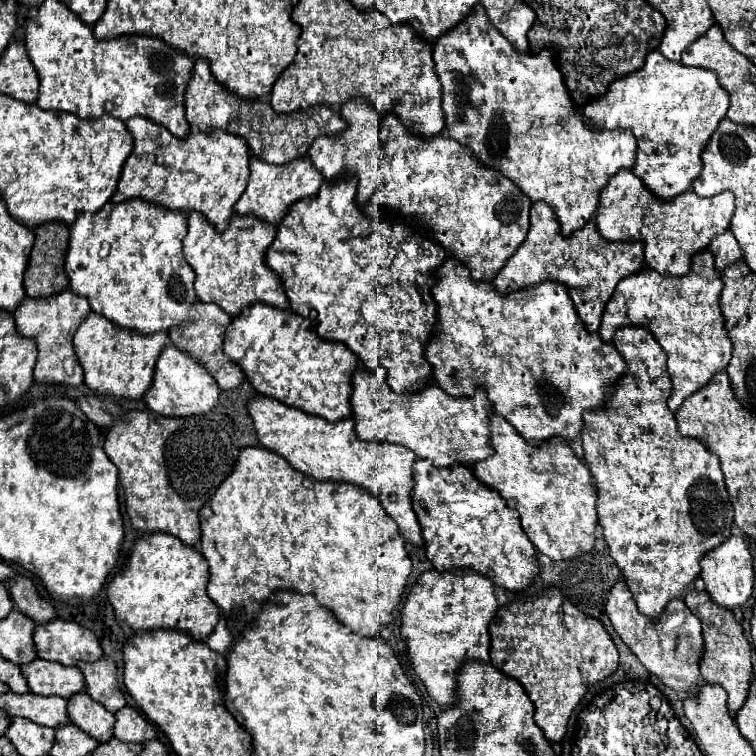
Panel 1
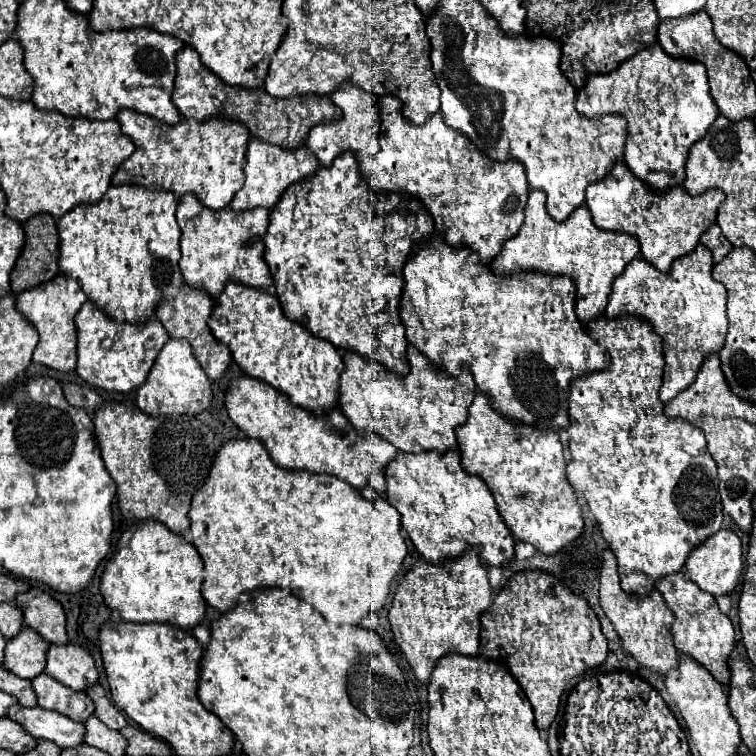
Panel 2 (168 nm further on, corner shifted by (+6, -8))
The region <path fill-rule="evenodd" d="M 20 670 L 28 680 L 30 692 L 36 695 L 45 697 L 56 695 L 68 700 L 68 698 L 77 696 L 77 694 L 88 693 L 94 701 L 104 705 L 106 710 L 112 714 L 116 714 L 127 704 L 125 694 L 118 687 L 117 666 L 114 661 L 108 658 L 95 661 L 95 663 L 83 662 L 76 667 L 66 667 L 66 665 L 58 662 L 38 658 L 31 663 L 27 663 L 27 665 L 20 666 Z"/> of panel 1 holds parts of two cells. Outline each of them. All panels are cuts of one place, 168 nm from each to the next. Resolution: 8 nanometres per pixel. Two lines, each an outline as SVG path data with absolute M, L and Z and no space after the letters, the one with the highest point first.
M38 658L20 666L20 670L28 680L30 692L36 695L56 695L68 700L85 693L85 679L77 666L66 667L58 662Z
M103 658L95 663L83 662L77 667L85 679L85 693L94 701L104 705L112 714L126 706L125 694L118 687L117 666L114 661Z

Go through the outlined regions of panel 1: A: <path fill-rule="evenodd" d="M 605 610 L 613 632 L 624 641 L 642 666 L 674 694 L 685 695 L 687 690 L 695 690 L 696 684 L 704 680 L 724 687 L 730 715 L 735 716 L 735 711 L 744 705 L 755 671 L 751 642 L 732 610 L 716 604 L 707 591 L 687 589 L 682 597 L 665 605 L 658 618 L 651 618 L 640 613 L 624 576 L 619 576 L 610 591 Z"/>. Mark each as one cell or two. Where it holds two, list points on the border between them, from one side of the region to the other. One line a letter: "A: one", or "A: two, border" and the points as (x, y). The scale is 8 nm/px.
A: two, border (682, 597), (684, 604), (701, 624), (702, 649), (698, 660), (701, 679)

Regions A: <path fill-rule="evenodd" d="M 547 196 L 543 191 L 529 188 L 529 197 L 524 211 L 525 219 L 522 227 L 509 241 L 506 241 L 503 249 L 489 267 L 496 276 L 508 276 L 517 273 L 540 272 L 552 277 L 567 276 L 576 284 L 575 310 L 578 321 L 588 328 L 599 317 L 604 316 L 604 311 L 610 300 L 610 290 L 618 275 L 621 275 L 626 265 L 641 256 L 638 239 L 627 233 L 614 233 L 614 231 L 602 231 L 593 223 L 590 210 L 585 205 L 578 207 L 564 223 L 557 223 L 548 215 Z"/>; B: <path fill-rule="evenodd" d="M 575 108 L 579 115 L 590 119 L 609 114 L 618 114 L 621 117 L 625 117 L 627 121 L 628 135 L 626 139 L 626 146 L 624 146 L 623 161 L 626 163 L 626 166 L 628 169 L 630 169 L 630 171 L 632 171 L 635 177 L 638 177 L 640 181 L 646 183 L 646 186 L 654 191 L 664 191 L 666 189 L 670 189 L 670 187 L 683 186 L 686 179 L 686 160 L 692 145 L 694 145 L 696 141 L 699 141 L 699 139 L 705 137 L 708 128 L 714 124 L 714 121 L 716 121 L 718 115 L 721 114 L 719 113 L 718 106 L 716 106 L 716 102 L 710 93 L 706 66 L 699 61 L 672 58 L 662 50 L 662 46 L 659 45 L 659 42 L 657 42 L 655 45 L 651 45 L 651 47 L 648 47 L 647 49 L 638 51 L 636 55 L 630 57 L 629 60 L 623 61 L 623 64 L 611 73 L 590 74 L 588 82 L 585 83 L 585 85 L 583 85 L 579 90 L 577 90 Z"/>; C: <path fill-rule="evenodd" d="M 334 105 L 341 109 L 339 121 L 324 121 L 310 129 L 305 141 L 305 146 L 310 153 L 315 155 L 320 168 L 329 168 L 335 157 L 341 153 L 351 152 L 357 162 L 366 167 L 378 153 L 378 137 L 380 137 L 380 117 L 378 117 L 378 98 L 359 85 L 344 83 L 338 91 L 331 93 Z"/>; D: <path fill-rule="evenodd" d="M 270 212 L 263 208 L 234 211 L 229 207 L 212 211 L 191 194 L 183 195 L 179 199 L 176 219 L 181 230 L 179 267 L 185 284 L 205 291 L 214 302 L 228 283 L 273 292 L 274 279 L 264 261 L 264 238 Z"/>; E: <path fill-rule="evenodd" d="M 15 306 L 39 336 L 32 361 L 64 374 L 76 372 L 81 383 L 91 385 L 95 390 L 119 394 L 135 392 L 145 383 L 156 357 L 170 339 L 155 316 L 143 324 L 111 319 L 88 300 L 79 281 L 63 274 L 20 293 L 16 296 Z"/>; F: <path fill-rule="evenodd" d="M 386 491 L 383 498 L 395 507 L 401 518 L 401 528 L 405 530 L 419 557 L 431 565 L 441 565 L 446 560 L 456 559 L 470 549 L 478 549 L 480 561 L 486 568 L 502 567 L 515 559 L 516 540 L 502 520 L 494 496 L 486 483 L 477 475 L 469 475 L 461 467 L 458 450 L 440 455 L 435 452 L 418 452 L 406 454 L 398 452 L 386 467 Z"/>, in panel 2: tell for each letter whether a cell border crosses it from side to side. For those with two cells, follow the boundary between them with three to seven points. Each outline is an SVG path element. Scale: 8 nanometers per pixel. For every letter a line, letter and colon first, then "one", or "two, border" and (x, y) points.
A: one
B: one
C: one
D: one
E: two, border (87, 299), (74, 316), (76, 329), (75, 371)
F: one

